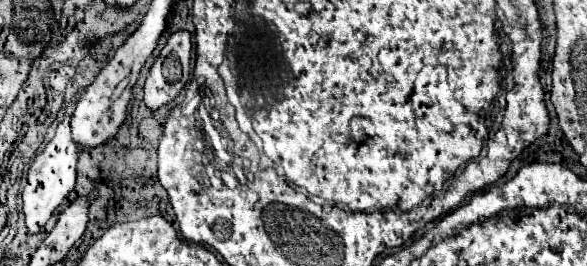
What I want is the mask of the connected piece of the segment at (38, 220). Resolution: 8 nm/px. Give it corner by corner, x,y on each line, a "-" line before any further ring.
80,93
74,97
72,103
68,103
66,107
66,117
64,121
58,125
56,129
56,137
46,145
46,149
36,157
36,161
32,163
30,171
28,171
28,183
24,187
22,193
22,201
24,201
24,215
26,215
26,229
30,233
38,233
44,223
50,219
50,215
54,213
54,209
62,203
62,199
74,191
74,183
76,183
76,163
78,163
78,149
74,145
74,141
70,139
70,115
74,111
76,99
80,97

